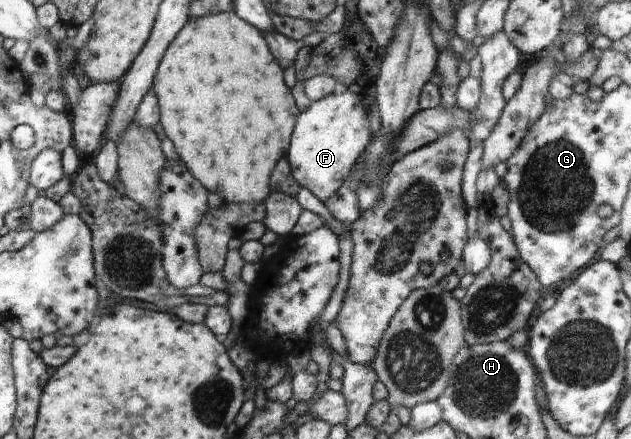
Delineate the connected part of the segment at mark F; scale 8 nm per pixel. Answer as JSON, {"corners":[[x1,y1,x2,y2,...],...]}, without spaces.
{"corners":[[347,89,312,102,297,117,285,156,300,186,311,190,323,203,342,187,372,141,365,109,357,95]]}

